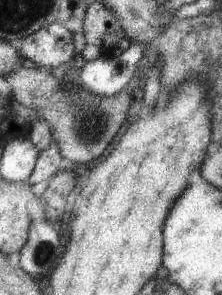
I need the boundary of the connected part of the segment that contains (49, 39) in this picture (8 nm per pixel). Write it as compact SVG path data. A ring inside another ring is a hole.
M56 22L26 35L17 50L29 65L41 66L47 70L76 57L69 31Z

